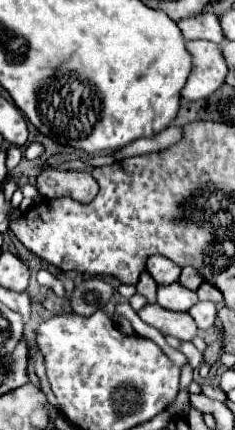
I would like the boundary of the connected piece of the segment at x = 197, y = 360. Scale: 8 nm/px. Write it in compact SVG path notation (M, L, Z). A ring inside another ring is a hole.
M167 338L167 344L169 344L171 348L175 348L175 350L181 350L181 352L187 356L189 364L191 364L193 368L199 368L199 364L201 364L201 360L203 360L203 354L201 354L191 342L181 342L181 340L175 340L175 338Z

